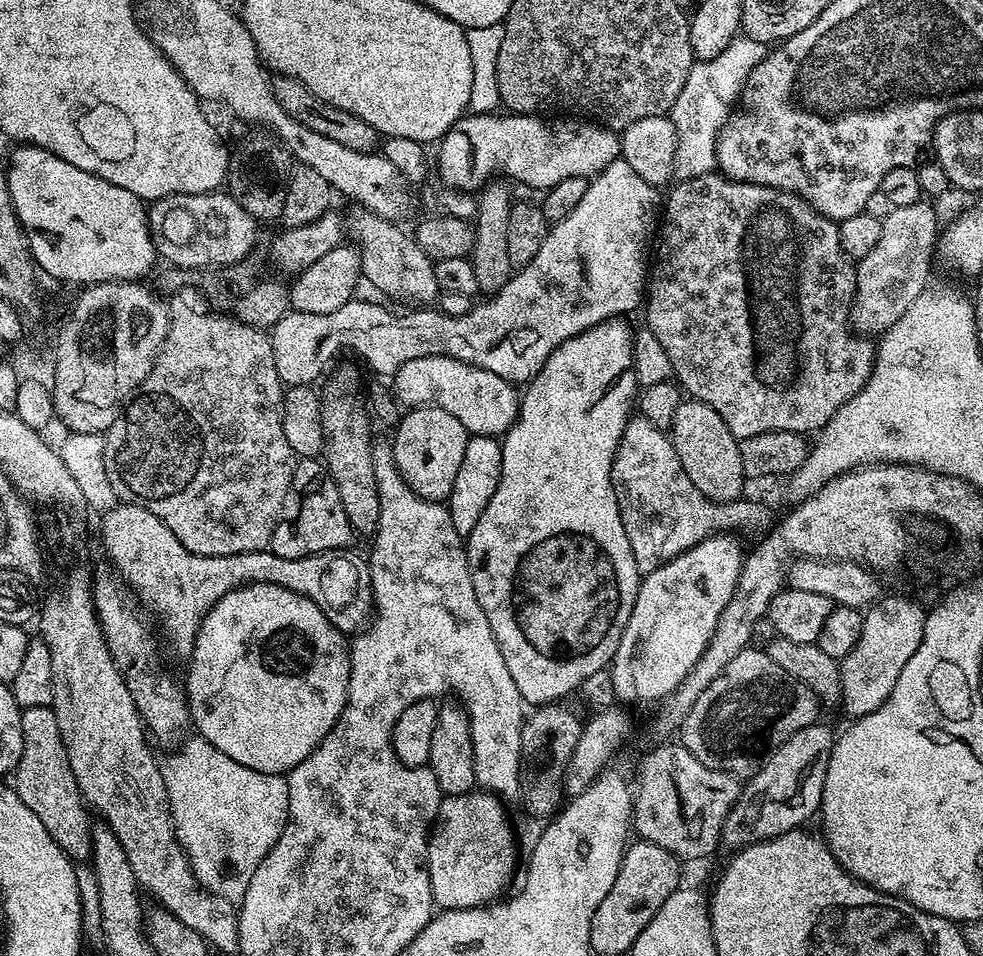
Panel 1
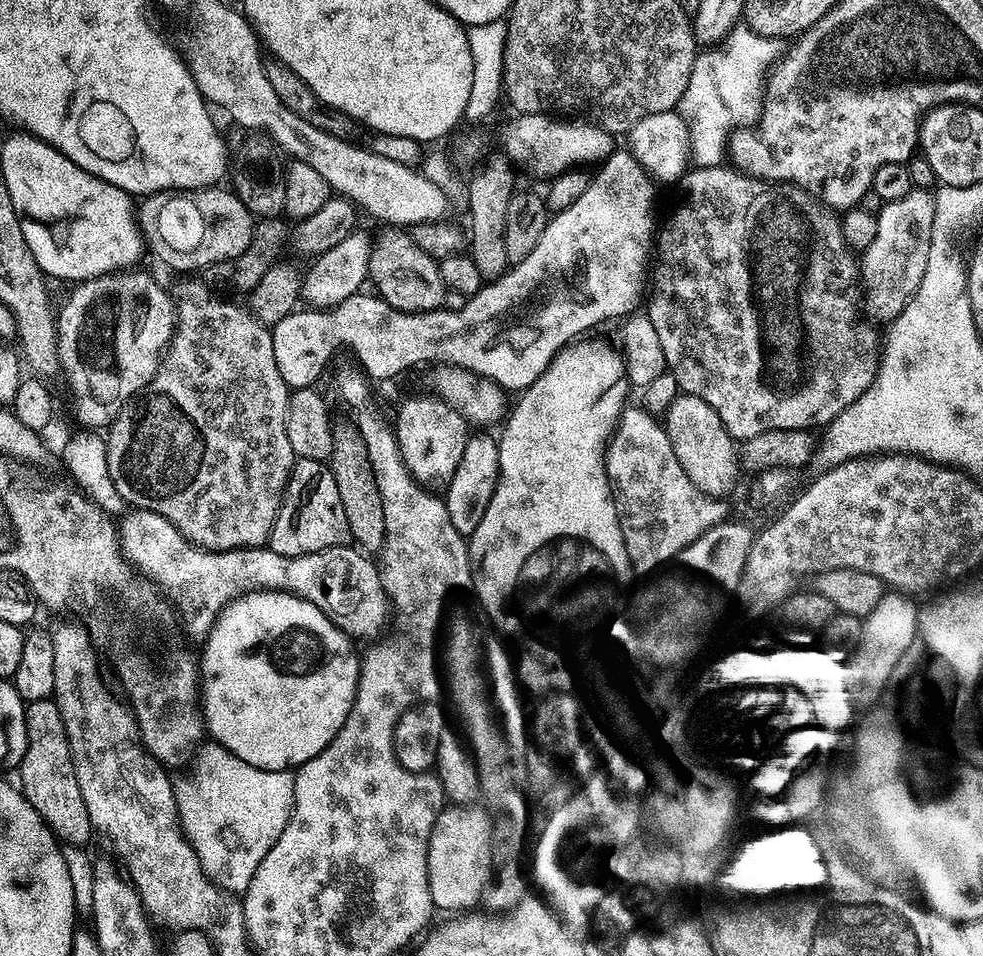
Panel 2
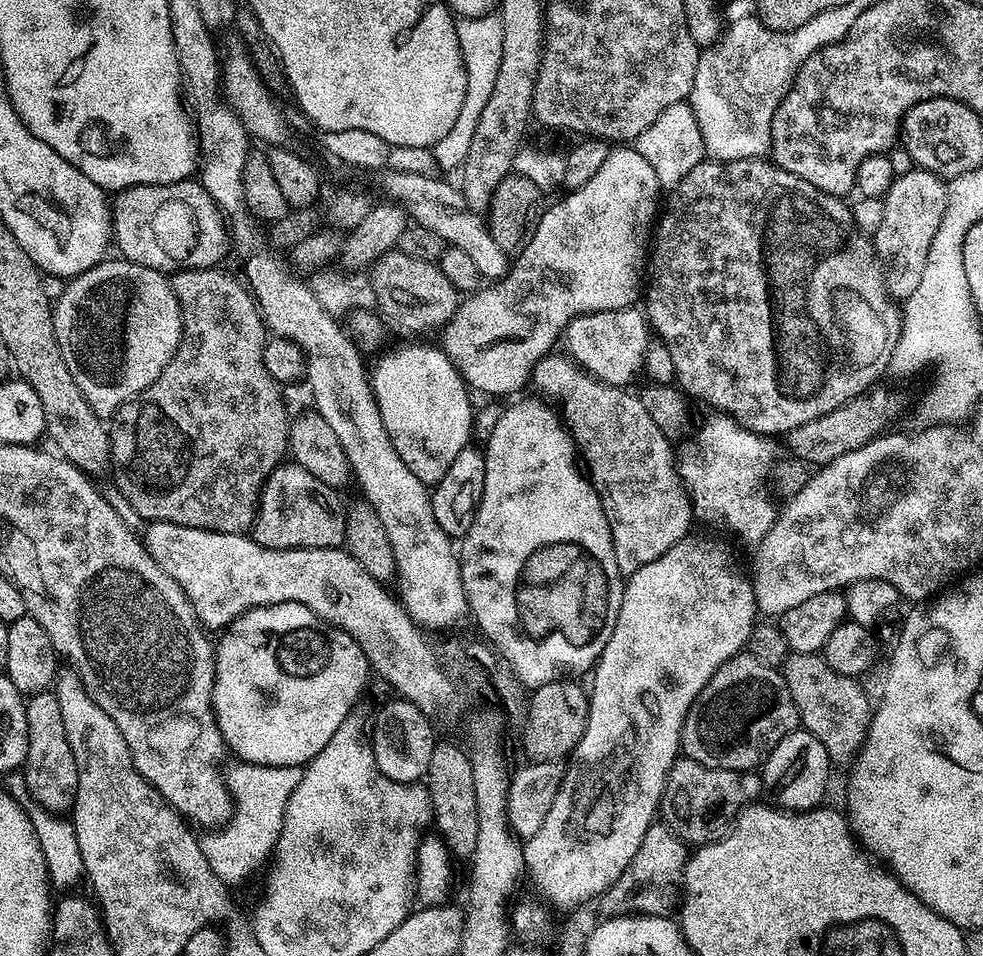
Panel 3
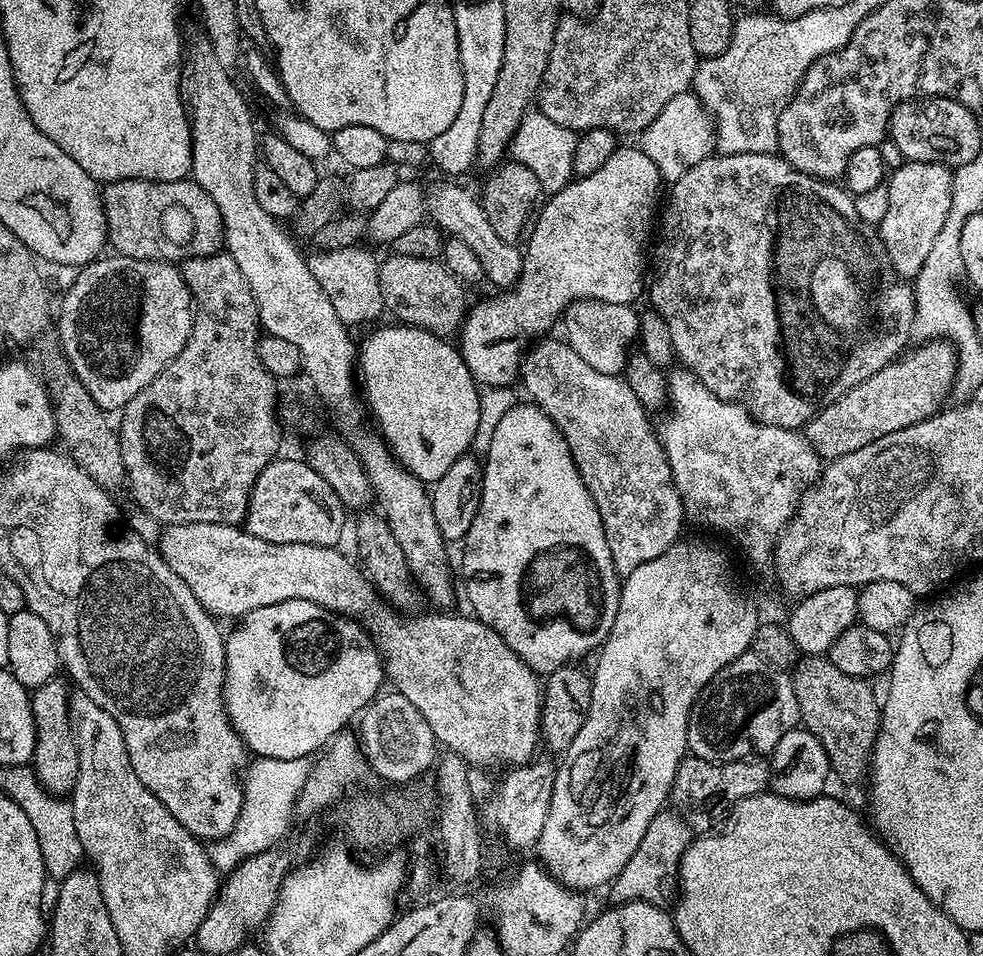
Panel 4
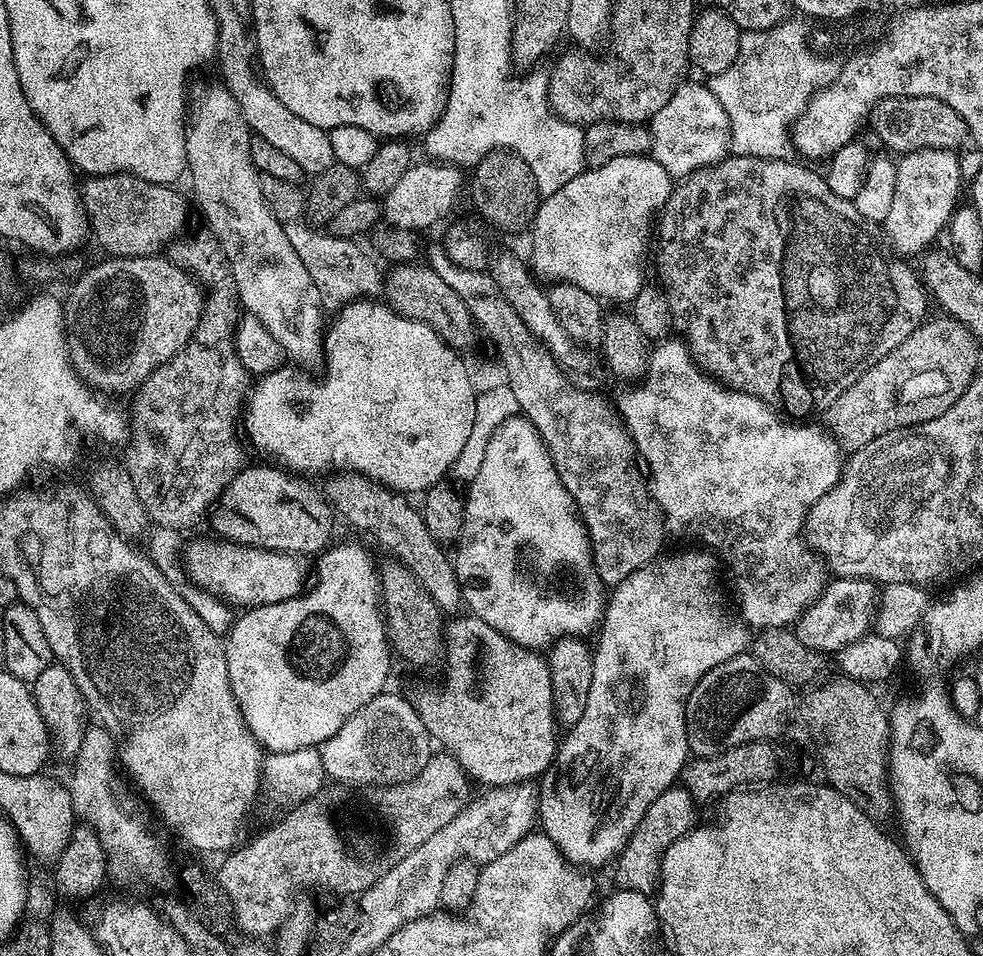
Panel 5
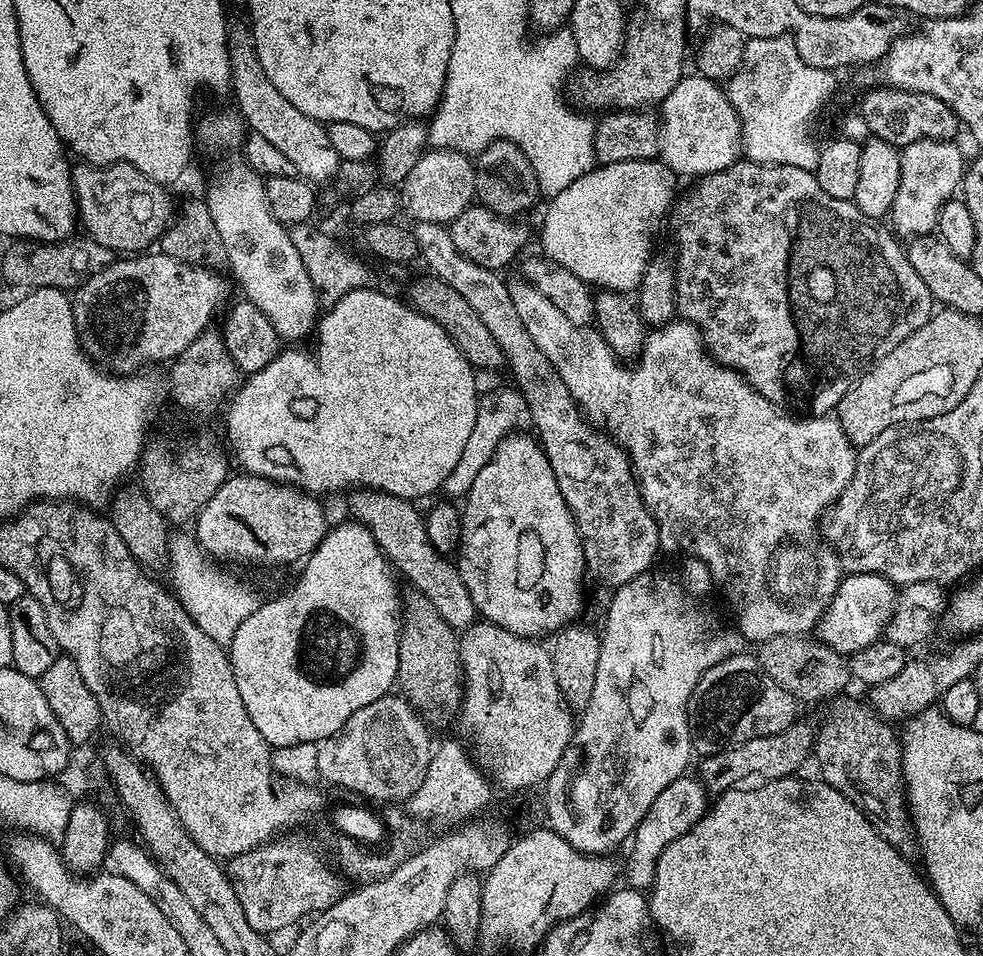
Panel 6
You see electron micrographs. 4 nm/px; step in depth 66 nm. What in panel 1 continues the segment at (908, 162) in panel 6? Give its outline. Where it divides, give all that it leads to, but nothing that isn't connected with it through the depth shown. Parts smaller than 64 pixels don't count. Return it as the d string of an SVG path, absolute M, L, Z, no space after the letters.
M927 199L915 200L910 206L898 206L880 222L878 242L874 250L855 265L856 285L849 308L851 327L864 336L886 332L929 287L928 259L934 256L938 242L936 210Z

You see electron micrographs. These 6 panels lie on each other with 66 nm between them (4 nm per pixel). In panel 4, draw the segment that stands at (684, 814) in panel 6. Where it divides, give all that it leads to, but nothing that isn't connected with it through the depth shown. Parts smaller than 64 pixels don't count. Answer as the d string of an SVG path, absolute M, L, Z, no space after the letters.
M662 810L658 814L654 814L654 822L650 822L650 826L646 826L646 834L642 834L642 842L638 842L638 850L634 850L630 862L610 885L613 901L620 902L628 897L652 898L656 892L656 887L663 880L668 880L671 876L673 879L677 875L680 860L684 857L684 852L693 839L693 830L681 818L679 812Z

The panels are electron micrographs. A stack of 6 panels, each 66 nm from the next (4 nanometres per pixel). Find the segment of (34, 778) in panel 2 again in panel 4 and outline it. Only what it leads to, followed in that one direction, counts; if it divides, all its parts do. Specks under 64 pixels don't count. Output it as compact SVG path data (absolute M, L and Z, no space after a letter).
M57 678L31 689L32 717L36 727L36 745L30 761L38 782L52 796L67 797L78 782L78 746L72 733L72 719L68 713L70 688Z

